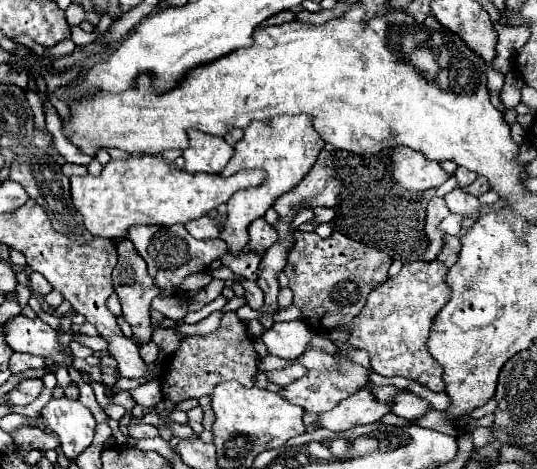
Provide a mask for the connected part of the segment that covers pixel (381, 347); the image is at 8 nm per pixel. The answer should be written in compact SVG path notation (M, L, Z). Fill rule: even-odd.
M439 260L405 264L397 276L387 278L369 294L367 304L349 324L335 326L333 330L345 330L349 346L369 352L373 372L381 376L405 376L433 392L443 392L443 366L431 358L427 338L435 316L451 298L447 272L449 268Z

